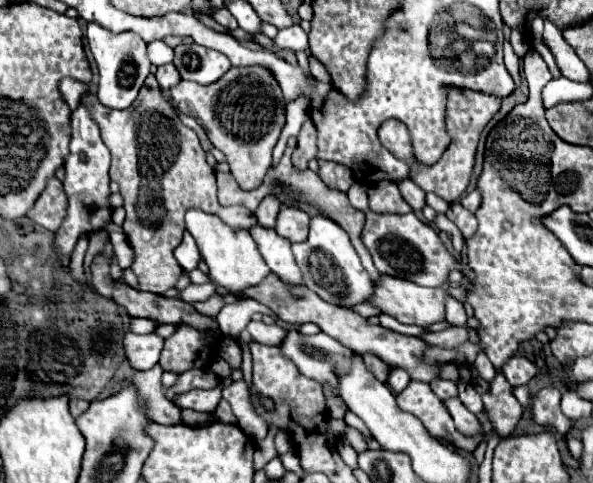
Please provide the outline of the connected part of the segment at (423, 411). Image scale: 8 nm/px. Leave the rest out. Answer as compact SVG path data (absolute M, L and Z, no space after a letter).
M412 380L410 386L398 394L398 406L404 412L410 412L416 416L432 438L446 440L456 448L462 448L466 452L474 452L476 446L484 440L484 436L462 436L444 406L444 402L432 392L430 384Z

